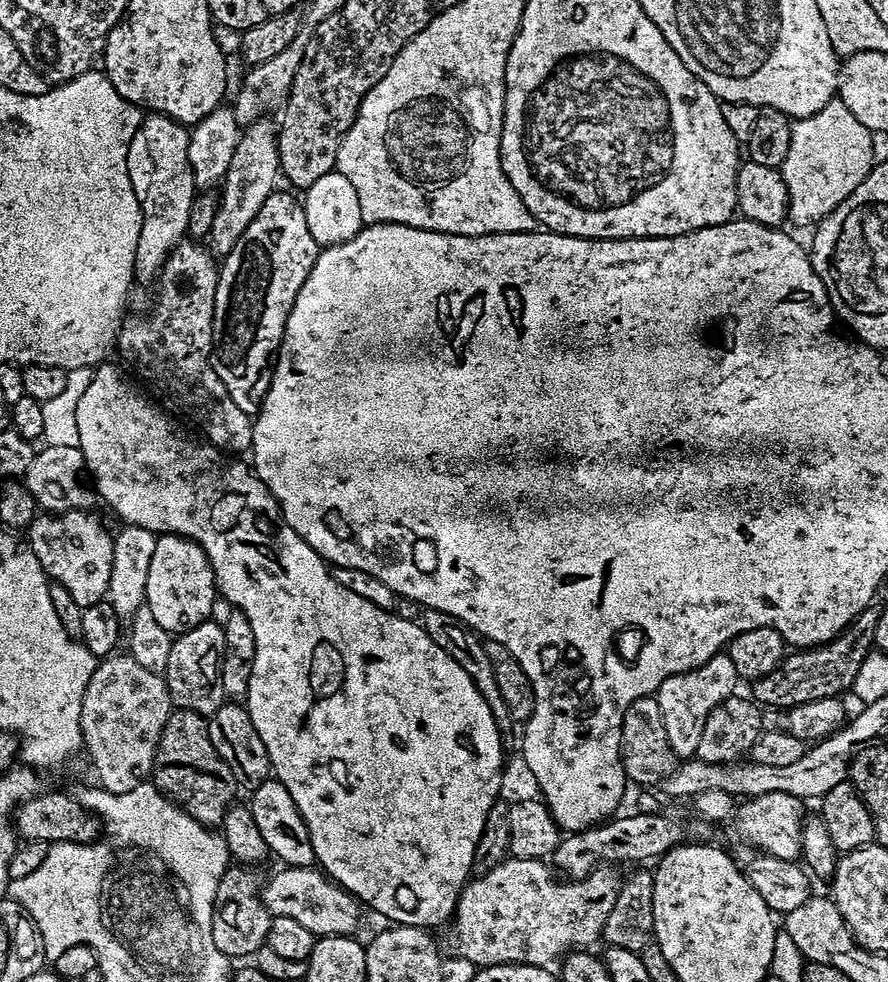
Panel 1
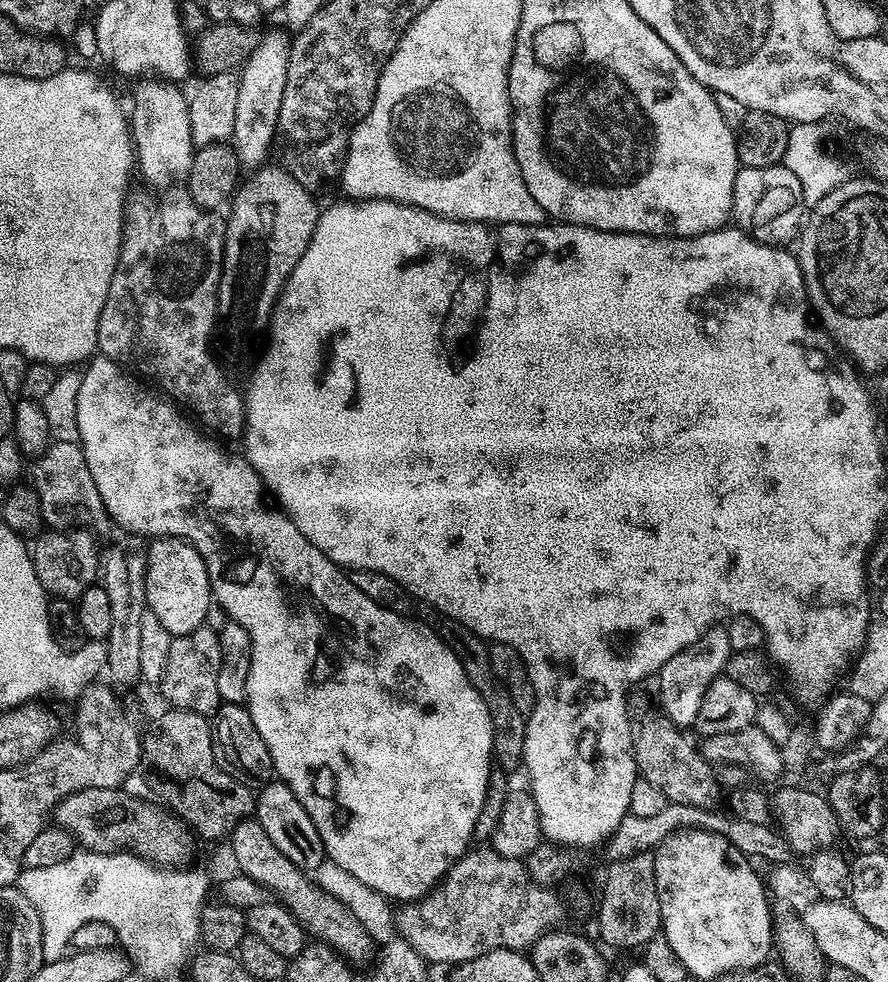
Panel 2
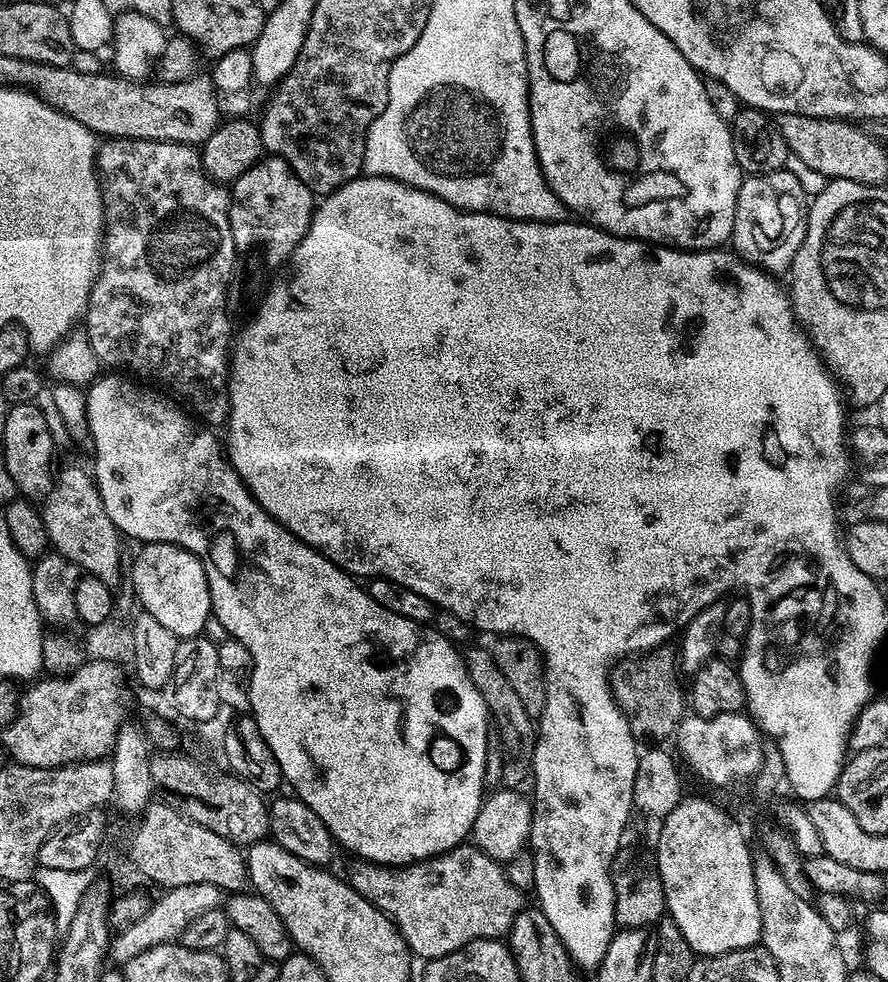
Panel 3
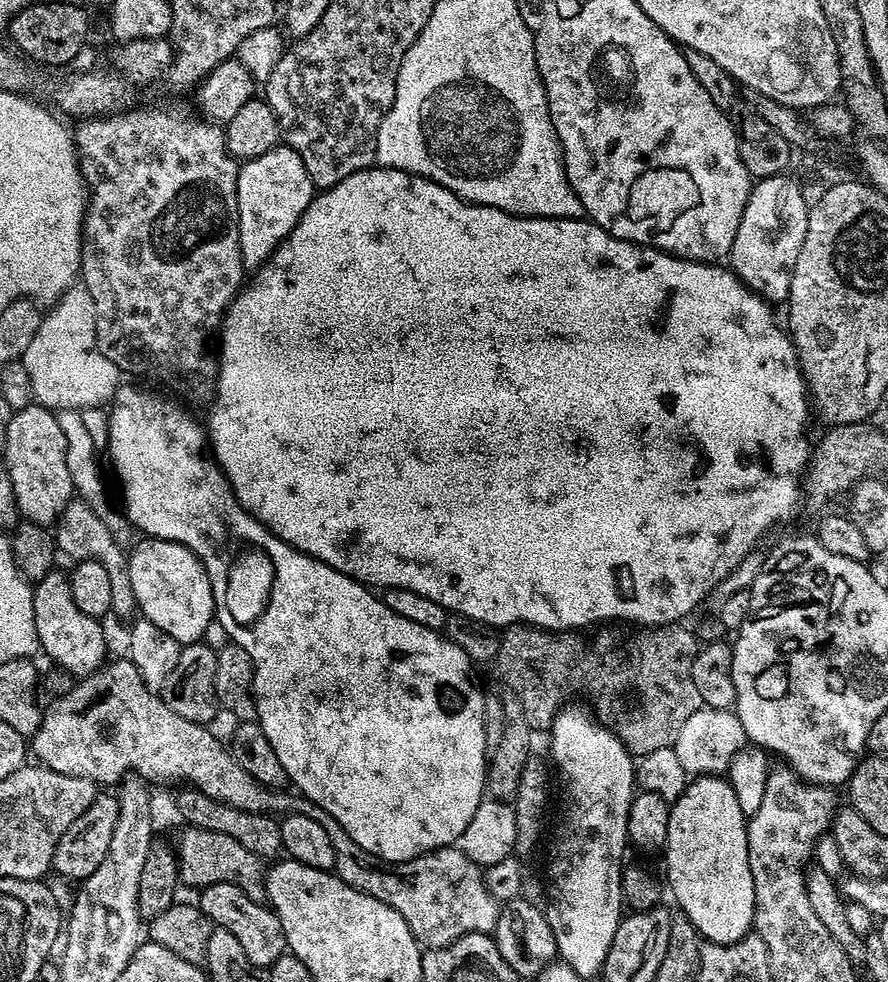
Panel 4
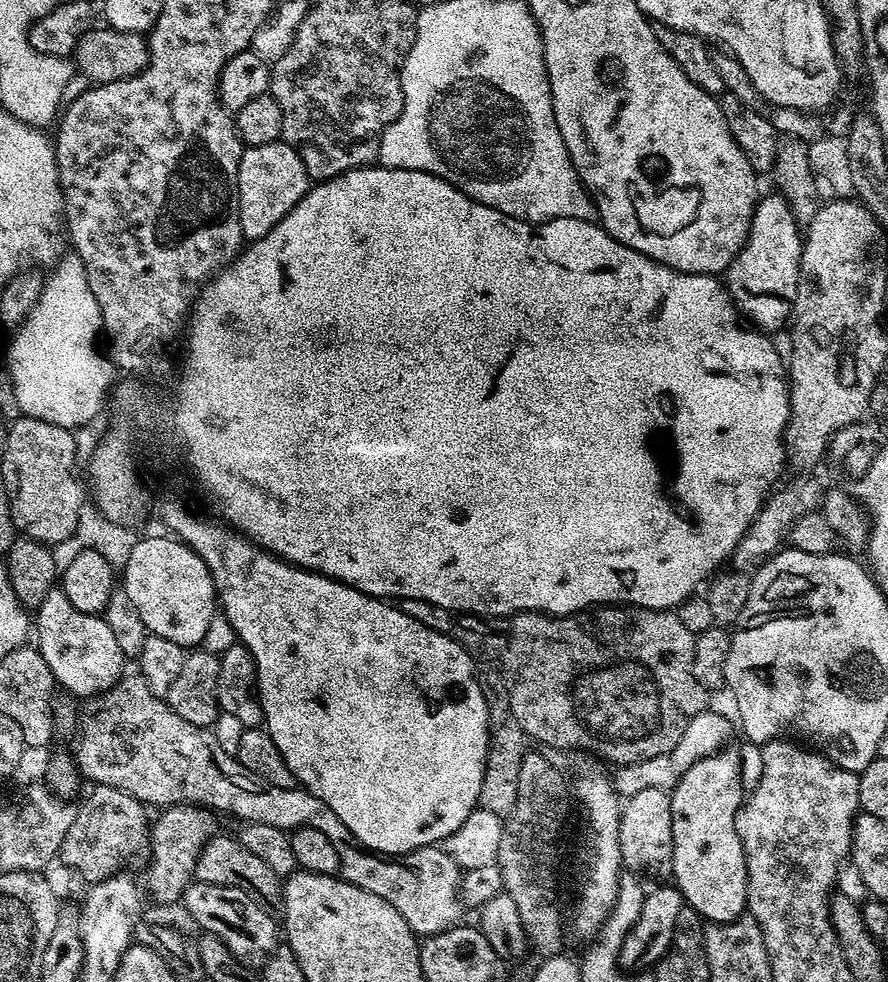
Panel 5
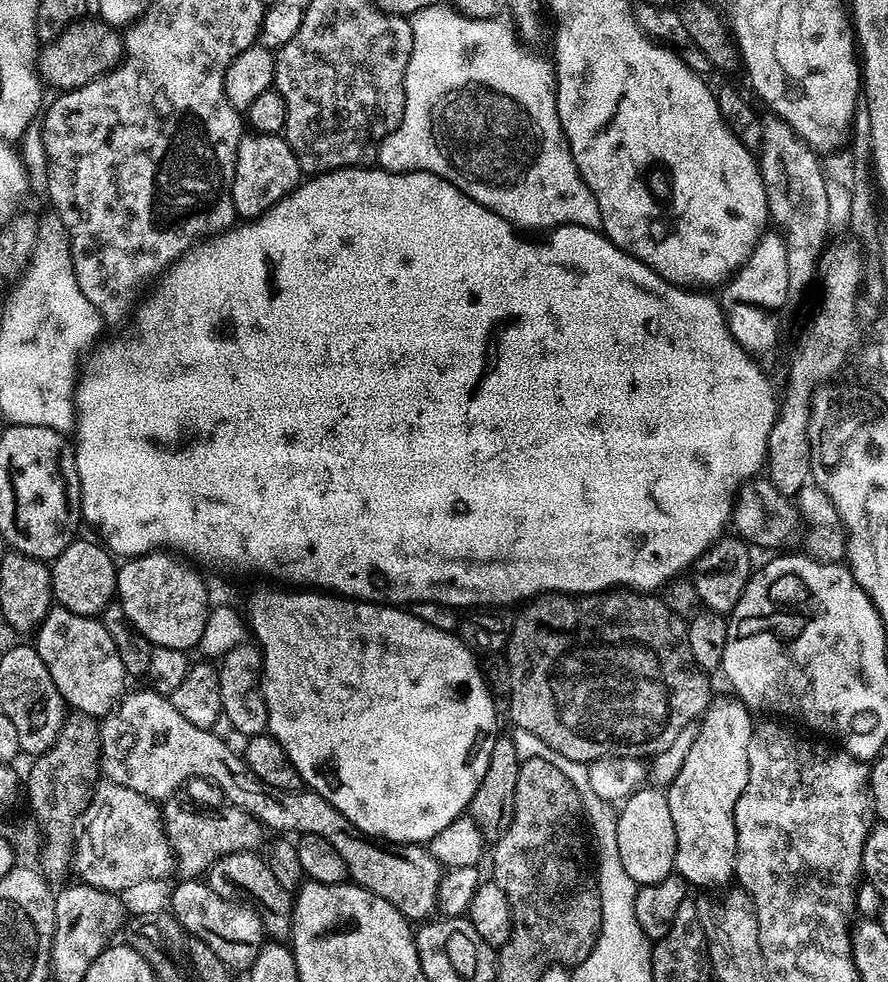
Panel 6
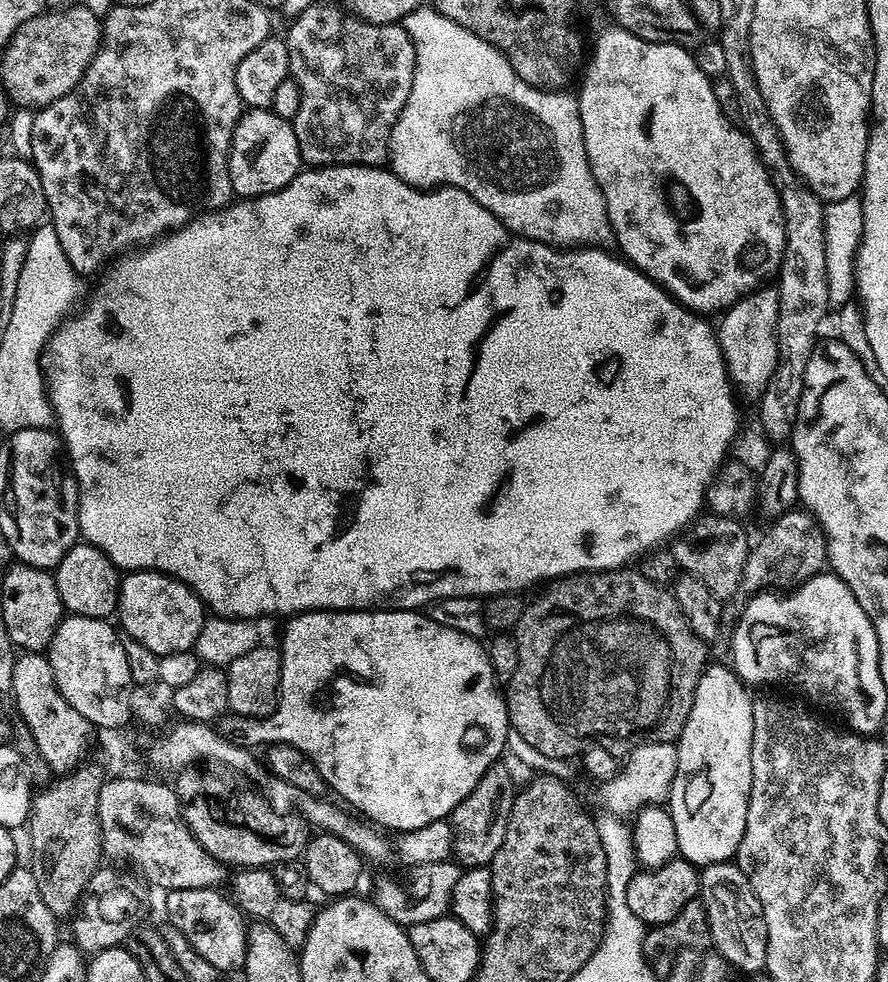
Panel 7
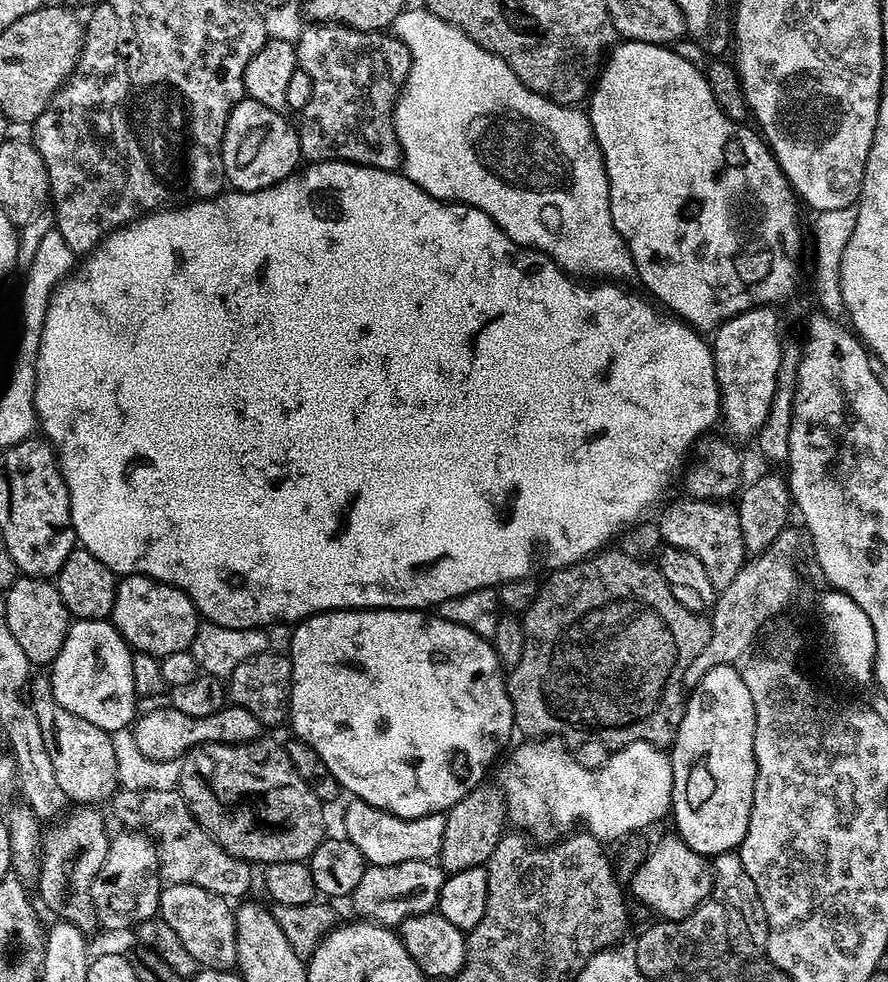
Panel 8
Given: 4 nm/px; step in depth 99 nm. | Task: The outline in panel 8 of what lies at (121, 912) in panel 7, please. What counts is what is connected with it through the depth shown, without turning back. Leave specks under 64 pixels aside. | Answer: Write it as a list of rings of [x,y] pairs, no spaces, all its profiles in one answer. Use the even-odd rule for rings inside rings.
[[[124,834],[128,836],[111,837],[106,862],[102,862],[102,870],[92,883],[92,901],[96,911],[96,923],[101,929],[109,928],[112,932],[124,932],[127,928],[135,929],[142,922],[153,919],[160,911],[160,889],[162,877],[160,864],[156,857],[155,845],[142,834]]]

